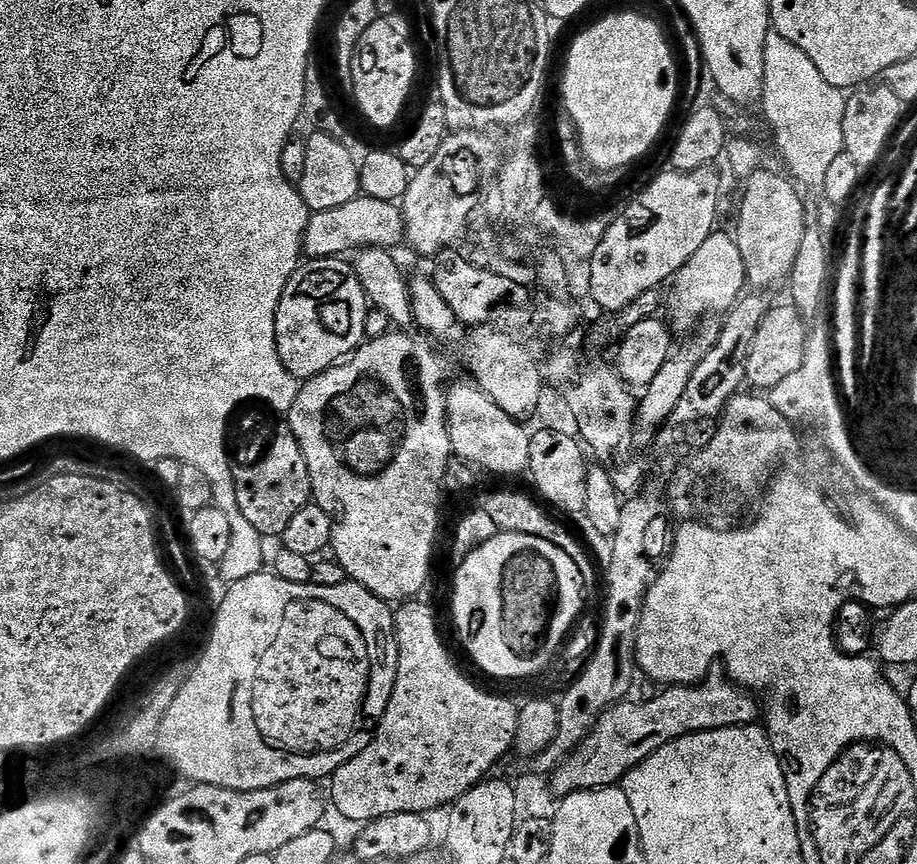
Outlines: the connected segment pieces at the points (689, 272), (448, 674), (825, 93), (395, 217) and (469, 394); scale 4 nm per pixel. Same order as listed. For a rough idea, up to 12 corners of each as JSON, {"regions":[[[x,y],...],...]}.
{"regions":[[[720,231],[671,281],[677,333],[727,313],[745,291],[742,254]],[[423,599],[372,741],[332,773],[348,820],[447,809],[520,717],[448,657]],[[769,31],[762,116],[797,185],[844,151],[845,93]],[[361,194],[309,215],[303,255],[396,250],[401,205]],[[471,378],[446,392],[452,455],[528,472],[529,429]]]}

